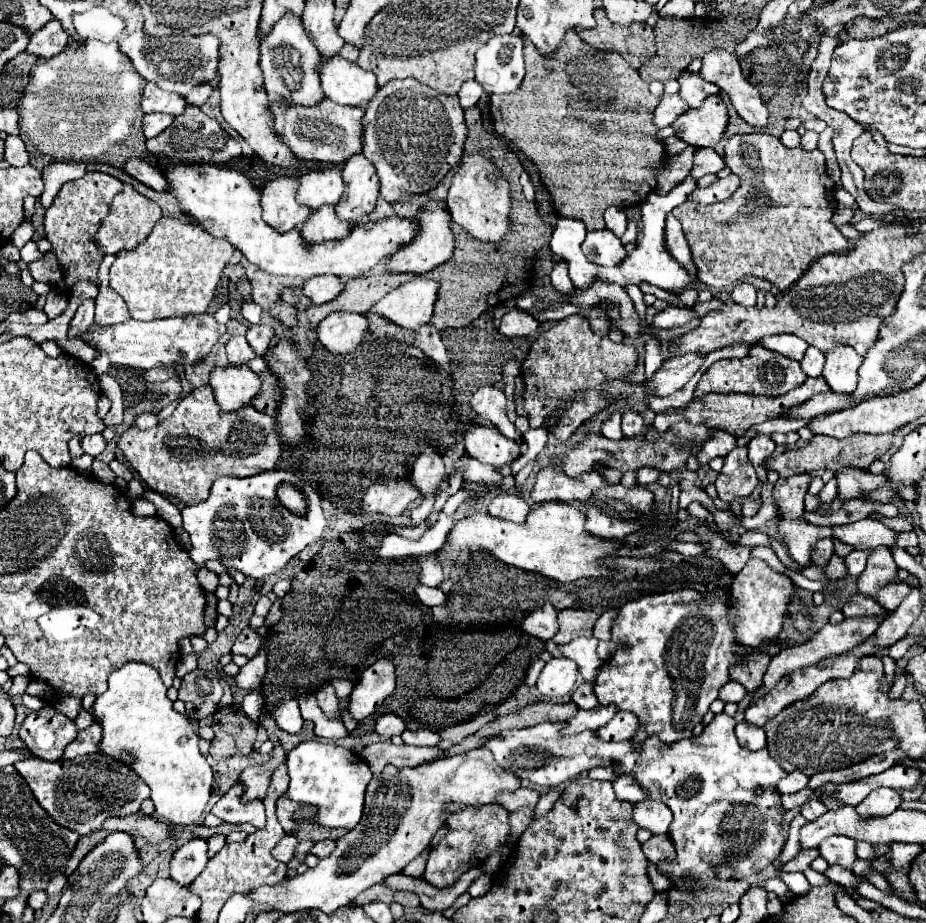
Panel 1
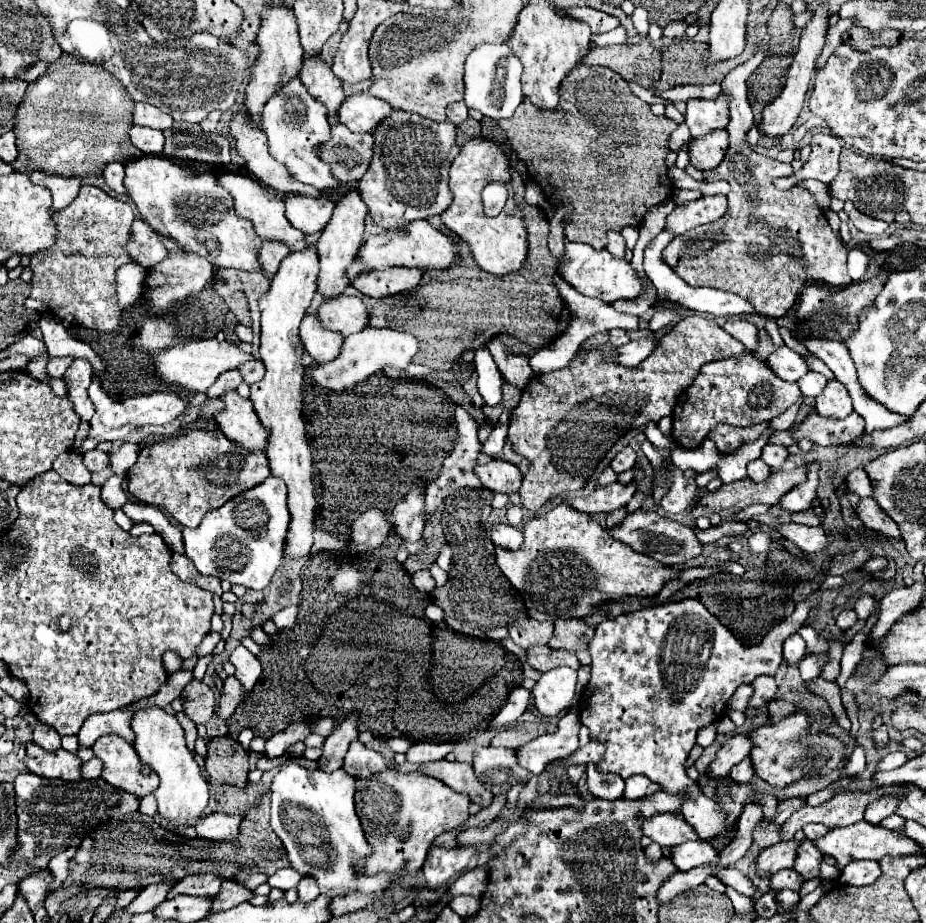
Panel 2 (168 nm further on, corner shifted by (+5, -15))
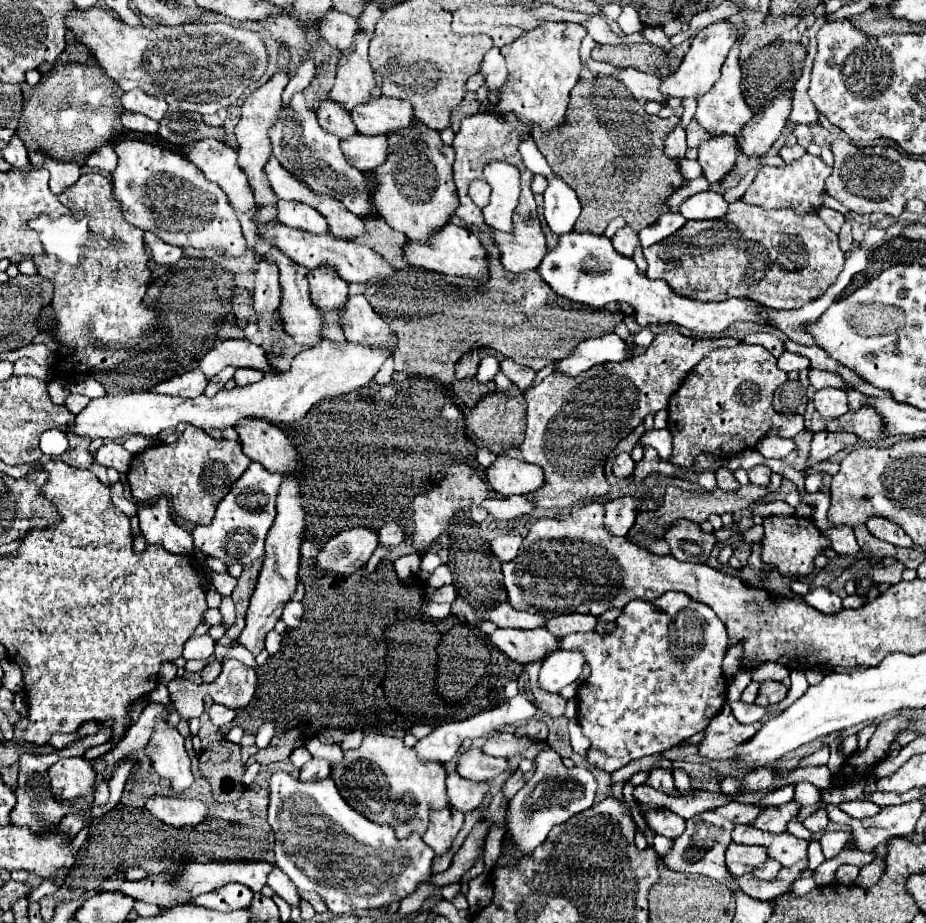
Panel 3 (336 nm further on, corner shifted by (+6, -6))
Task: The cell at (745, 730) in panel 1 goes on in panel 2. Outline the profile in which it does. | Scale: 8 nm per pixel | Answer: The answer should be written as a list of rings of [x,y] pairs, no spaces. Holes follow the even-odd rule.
[[[744,759],[742,763],[738,763],[738,765],[732,767],[732,771],[730,771],[728,777],[730,777],[732,781],[736,781],[736,783],[744,783],[744,781],[748,781],[752,775],[754,775],[754,771],[752,771],[752,767],[750,767],[750,759]]]

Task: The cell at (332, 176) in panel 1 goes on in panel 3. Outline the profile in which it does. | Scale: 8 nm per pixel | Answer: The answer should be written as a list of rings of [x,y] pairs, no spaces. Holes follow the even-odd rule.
[[[279,200],[277,204],[277,218],[281,218],[283,224],[315,234],[327,232],[327,222],[325,216],[311,206],[305,206],[303,202],[285,202]]]

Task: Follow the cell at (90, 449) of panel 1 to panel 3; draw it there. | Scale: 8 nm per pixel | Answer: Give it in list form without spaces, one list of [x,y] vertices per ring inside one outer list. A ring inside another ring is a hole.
[[[107,442],[103,444],[97,452],[95,452],[95,462],[99,462],[101,466],[107,468],[115,468],[119,472],[127,472],[129,470],[129,462],[131,462],[131,454],[117,442]]]

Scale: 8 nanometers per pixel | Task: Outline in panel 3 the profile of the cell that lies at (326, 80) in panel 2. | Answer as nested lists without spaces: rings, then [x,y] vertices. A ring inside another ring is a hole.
[[[323,98],[323,100],[317,100],[319,102],[319,106],[317,106],[317,120],[319,120],[319,124],[327,130],[327,132],[331,132],[331,134],[335,134],[337,138],[349,138],[351,134],[355,134],[357,132],[357,128],[355,128],[355,124],[353,124],[353,120],[351,120],[351,116],[349,116],[349,112],[347,110],[341,110],[341,106],[337,106],[337,102],[333,102],[333,98]]]

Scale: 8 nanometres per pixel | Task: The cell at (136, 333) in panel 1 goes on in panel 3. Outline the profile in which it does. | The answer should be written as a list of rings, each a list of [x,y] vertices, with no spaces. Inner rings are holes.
[[[223,340],[219,344],[215,344],[201,360],[199,360],[199,368],[207,378],[213,378],[219,370],[223,370],[225,366],[247,366],[247,368],[257,368],[263,372],[275,372],[271,368],[271,364],[267,362],[267,356],[263,352],[261,346],[249,342],[249,340]]]

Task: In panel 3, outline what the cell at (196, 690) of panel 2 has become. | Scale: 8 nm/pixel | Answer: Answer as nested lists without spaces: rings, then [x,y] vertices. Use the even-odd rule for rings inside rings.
[[[211,660],[205,664],[205,668],[201,670],[201,682],[213,682],[221,672],[221,662]]]

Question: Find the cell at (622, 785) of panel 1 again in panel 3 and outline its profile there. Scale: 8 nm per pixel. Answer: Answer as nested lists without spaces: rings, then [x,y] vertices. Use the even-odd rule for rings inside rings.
[[[655,768],[655,770],[651,770],[645,784],[651,786],[651,788],[655,788],[655,790],[659,790],[659,792],[677,796],[675,784],[673,784],[673,772],[671,772],[671,770],[665,770],[665,768]]]

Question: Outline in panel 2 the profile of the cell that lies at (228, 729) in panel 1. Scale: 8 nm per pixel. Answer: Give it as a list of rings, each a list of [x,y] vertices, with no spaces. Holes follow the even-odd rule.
[[[216,737],[208,741],[206,773],[212,785],[246,787],[248,783],[248,751],[230,737]]]

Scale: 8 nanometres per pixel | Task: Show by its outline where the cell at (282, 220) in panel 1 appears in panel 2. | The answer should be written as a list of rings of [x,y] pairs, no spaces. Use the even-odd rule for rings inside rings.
[[[262,243],[258,251],[258,261],[262,265],[262,273],[266,279],[272,279],[280,267],[280,261],[290,253],[288,247],[282,247],[282,243]]]

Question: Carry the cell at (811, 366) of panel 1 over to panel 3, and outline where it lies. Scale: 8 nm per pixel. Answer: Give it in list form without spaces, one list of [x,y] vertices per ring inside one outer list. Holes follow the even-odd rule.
[[[811,368],[809,370],[809,382],[815,390],[821,390],[821,388],[827,388],[827,386],[833,386],[833,388],[843,388],[847,386],[847,382],[835,374],[835,372],[827,372],[827,370],[815,370]]]

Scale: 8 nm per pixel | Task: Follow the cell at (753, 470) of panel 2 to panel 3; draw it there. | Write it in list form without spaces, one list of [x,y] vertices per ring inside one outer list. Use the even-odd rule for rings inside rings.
[[[755,466],[755,468],[747,470],[747,472],[749,472],[749,480],[753,484],[769,484],[769,478],[771,478],[769,466]]]

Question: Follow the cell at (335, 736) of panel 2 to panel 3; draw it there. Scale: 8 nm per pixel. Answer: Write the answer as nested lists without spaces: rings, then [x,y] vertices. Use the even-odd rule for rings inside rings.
[[[309,760],[303,768],[301,768],[301,780],[309,780],[309,778],[325,778],[331,774],[331,762],[329,760]]]

